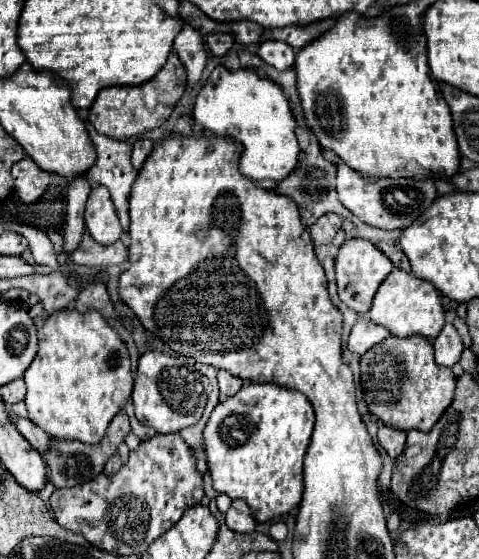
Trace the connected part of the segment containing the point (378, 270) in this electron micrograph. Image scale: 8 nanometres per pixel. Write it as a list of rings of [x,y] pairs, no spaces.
[[[351,238],[345,240],[337,252],[335,258],[335,272],[337,272],[337,290],[339,298],[357,314],[365,314],[371,308],[371,300],[379,288],[379,284],[385,280],[385,276],[393,270],[393,262],[369,240]]]

